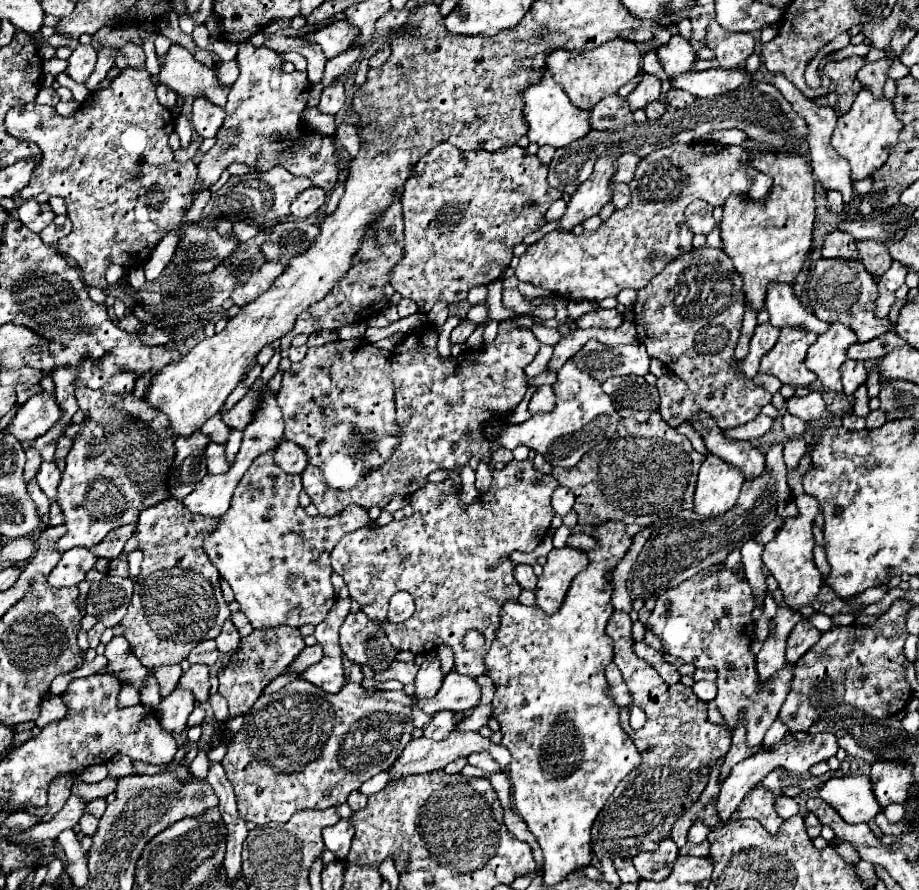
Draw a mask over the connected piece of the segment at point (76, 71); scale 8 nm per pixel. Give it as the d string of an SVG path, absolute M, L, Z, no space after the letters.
M86 44L86 46L78 46L72 56L68 58L68 68L66 68L66 74L76 80L76 82L86 82L86 78L90 76L90 72L94 70L94 64L96 64L96 50Z

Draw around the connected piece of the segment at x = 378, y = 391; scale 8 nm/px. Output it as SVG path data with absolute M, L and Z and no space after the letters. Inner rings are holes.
M366 338L336 340L310 348L302 362L292 364L292 368L283 373L281 386L276 401L286 422L286 440L292 440L306 450L308 462L322 470L332 488L352 488L366 472L390 458L400 430L394 420L394 388L390 380L388 350L374 346Z

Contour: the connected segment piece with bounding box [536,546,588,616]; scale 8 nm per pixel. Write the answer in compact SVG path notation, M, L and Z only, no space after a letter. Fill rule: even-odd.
M554 548L548 554L544 572L536 586L536 604L548 614L556 614L568 594L572 580L588 566L588 556L578 548Z

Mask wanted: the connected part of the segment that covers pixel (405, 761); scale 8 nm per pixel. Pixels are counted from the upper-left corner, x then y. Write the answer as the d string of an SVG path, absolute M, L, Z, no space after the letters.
M452 730L450 736L446 736L444 740L440 742L434 742L434 740L428 740L426 736L420 736L420 738L412 738L408 742L408 748L404 748L404 752L398 756L396 764L392 764L392 768L388 768L388 776L390 780L396 780L396 778L402 778L402 776L408 776L408 774L424 774L424 772L434 772L434 770L440 770L444 768L448 762L456 760L458 756L468 756L468 754L474 754L474 752L488 752L498 764L500 768L504 770L512 756L508 752L508 748L504 748L502 744L494 744L490 738L484 738L482 734L478 732L460 732L460 730Z

